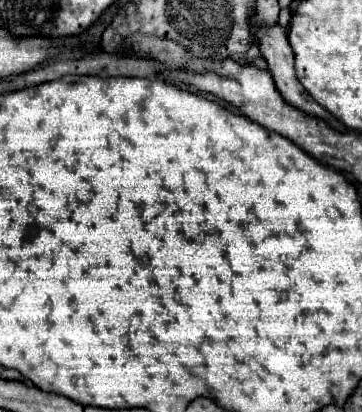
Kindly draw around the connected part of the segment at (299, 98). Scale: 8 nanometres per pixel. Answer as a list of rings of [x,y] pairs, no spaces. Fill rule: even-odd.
[[[272,25],[272,27],[264,27],[262,31],[256,33],[258,39],[258,47],[262,57],[268,63],[268,69],[272,69],[272,77],[276,81],[278,91],[282,93],[282,97],[302,109],[308,115],[316,115],[320,119],[324,119],[328,125],[332,125],[334,129],[344,131],[344,125],[338,123],[324,107],[320,107],[310,95],[308,91],[300,85],[300,81],[296,79],[294,73],[294,53],[292,47],[286,39],[286,31],[282,25]]]

